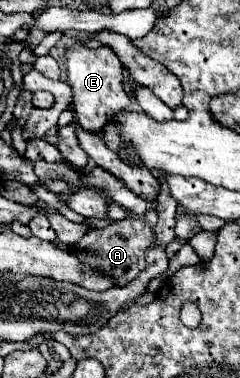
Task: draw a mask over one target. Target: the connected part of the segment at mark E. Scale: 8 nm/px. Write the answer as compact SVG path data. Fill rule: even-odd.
M76 41L68 51L66 51L66 69L68 69L68 85L72 87L74 101L72 107L78 113L80 125L88 131L100 131L104 129L104 121L112 117L112 113L128 109L130 97L124 91L124 75L122 75L122 63L118 55L108 47L102 45L98 49L88 49L86 43Z

